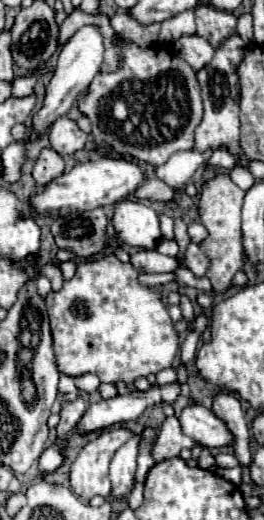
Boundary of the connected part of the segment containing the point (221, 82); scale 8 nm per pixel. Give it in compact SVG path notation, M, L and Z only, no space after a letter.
M235 33L229 39L225 39L223 45L215 49L213 59L197 71L197 81L203 91L203 105L205 113L201 123L195 129L195 149L207 151L207 149L221 149L227 147L231 153L239 155L239 77L237 67L241 65L243 57L247 53L247 45L243 39Z

